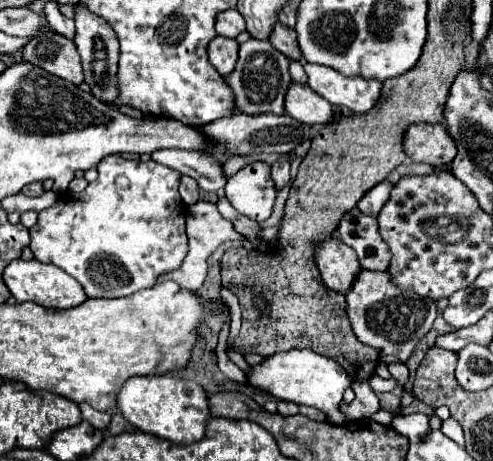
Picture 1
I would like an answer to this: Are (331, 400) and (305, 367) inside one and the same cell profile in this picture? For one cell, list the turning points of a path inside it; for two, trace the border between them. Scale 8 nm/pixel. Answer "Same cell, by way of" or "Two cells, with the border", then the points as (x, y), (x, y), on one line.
Same cell, by way of (311, 387)

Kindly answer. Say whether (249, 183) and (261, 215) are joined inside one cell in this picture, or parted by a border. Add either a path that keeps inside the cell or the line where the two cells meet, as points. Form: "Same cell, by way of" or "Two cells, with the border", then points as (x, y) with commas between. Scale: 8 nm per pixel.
Same cell, by way of (262, 214)

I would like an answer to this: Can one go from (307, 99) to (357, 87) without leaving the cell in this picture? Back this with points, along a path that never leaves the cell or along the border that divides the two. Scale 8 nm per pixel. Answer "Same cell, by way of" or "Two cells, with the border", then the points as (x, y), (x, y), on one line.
Two cells, with the border (307, 85), (312, 90), (314, 90), (316, 94), (319, 94), (322, 98), (325, 98), (334, 108)

